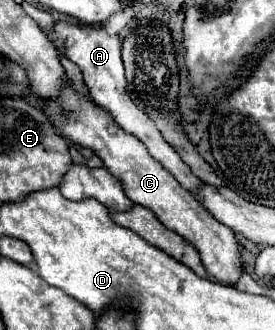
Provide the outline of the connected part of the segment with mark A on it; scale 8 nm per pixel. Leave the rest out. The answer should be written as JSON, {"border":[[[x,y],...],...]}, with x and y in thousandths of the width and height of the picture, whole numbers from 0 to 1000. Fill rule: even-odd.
{"border":[[[204,70],[196,76],[196,124],[233,130],[240,142],[240,173],[255,185],[269,185],[298,227],[305,227],[305,252],[327,276],[327,294],[378,324],[385,336],[407,342],[407,355],[422,361],[422,373],[458,391],[458,403],[495,409],[545,458],[545,470],[582,488],[655,555],[669,573],[684,573],[691,585],[720,585],[720,573],[742,561],[720,536],[705,536],[705,524],[691,518],[691,506],[647,476],[647,458],[618,445],[618,433],[596,427],[589,403],[575,403],[575,385],[560,379],[560,367],[545,367],[545,355],[531,355],[531,342],[516,330],[502,330],[502,318],[487,318],[487,306],[473,306],[473,288],[458,282],[458,227],[451,227],[451,197],[436,179],[436,124],[429,112],[400,112],[385,106],[378,82],[342,88],[342,82],[291,82],[291,76],[247,76],[247,70]]]}

